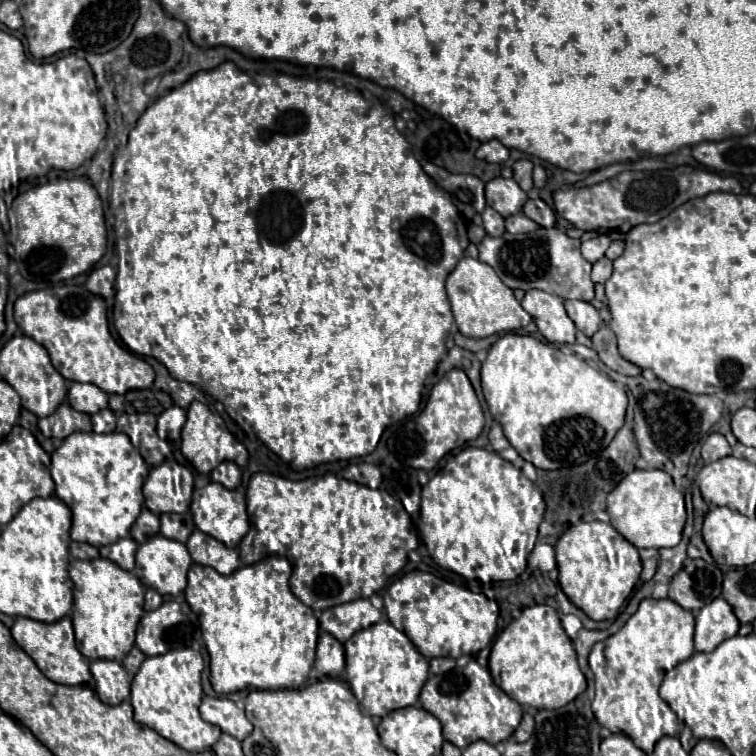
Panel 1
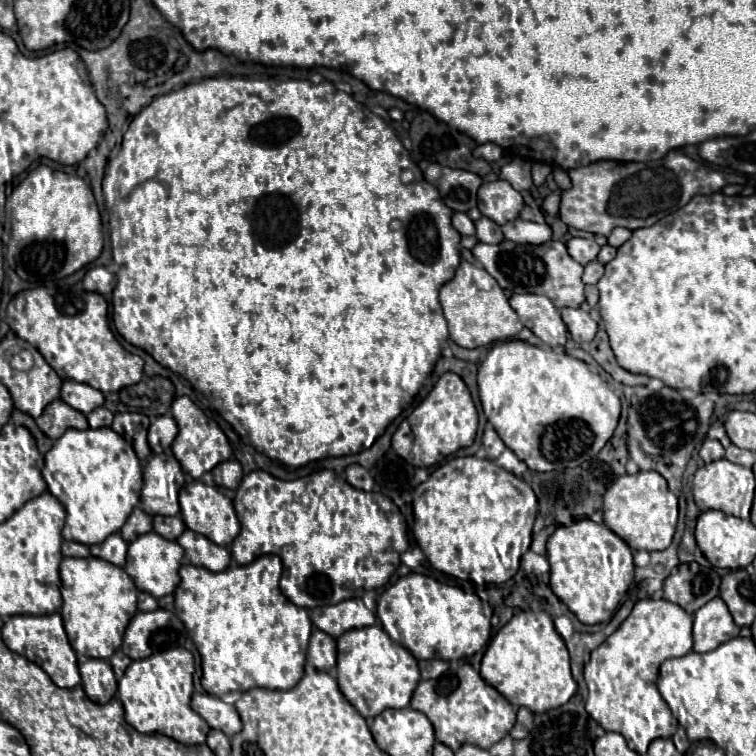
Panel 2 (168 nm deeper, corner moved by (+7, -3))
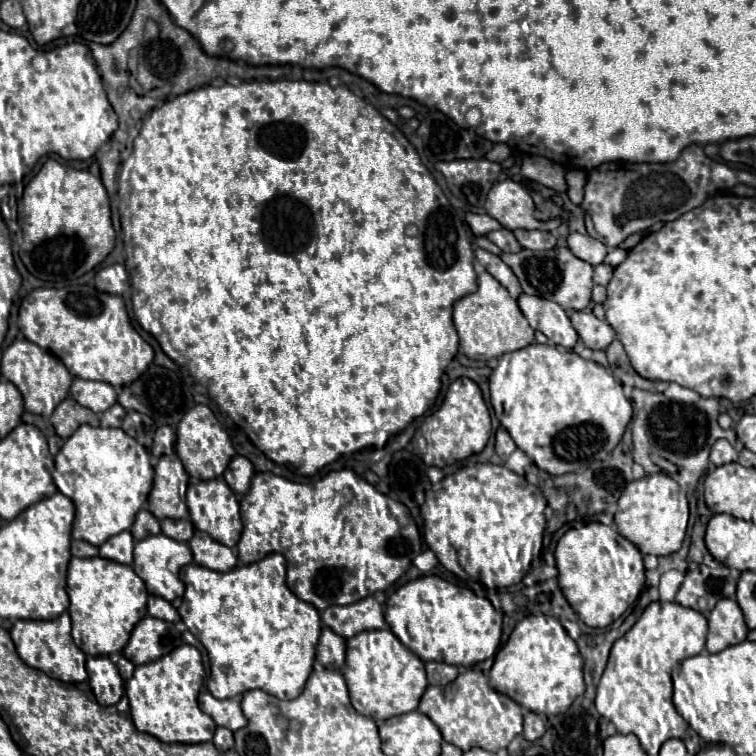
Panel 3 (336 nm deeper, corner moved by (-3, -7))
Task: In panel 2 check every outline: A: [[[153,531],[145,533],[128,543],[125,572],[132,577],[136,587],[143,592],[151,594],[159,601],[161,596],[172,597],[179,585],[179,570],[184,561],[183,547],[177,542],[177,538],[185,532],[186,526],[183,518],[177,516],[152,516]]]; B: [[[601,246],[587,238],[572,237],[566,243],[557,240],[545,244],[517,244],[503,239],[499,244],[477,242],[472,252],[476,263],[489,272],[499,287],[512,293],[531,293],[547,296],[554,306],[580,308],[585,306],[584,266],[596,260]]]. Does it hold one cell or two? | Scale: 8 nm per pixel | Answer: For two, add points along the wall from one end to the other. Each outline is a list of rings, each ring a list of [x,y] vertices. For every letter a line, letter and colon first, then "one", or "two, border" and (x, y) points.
A: two, border (153, 531), (156, 531), (166, 539), (176, 541)
B: two, border (566, 243), (568, 253), (583, 266)

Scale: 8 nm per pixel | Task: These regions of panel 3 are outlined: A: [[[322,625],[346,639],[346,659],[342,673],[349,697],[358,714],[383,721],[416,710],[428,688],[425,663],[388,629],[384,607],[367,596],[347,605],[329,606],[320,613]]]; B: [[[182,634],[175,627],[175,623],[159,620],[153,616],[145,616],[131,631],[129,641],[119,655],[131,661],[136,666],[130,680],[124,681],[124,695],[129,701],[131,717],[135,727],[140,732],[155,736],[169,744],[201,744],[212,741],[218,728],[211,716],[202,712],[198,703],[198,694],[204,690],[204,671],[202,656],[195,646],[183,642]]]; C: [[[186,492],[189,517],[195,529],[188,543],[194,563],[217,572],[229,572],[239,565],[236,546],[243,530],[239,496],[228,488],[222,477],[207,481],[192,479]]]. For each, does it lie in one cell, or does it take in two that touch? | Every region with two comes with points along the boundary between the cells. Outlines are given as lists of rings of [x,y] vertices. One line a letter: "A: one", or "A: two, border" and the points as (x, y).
A: two, border (387, 629), (364, 629), (346, 639)
B: two, border (183, 643), (171, 649), (165, 655), (139, 664), (136, 667)
C: two, border (195, 530), (205, 531), (214, 539), (235, 549)

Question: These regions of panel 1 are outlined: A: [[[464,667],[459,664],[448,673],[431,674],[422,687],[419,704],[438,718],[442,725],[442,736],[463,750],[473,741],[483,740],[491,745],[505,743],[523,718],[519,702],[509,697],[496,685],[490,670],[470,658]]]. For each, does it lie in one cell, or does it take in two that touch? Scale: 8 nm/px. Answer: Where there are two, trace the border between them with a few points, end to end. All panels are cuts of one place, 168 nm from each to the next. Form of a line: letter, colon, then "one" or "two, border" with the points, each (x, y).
A: one

